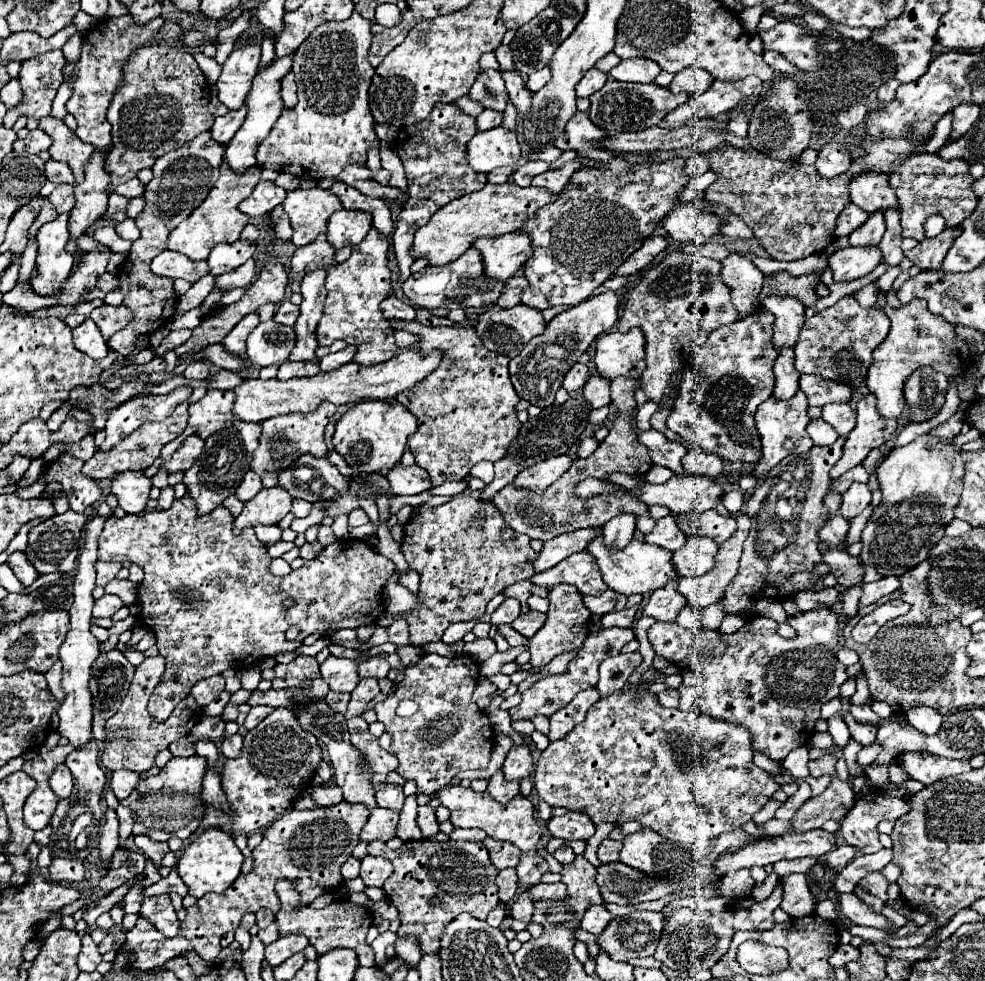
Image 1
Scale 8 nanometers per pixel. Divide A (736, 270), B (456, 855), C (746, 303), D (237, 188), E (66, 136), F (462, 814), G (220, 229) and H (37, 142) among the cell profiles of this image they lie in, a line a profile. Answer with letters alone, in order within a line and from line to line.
A C
B
D G
E
F
H

